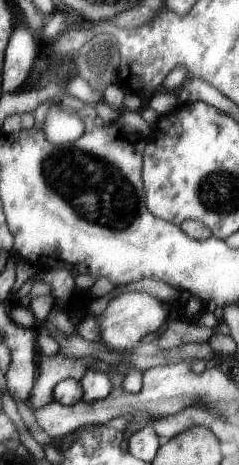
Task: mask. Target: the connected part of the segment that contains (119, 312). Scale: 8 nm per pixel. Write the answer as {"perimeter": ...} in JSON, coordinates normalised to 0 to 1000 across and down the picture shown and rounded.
{"perimeter":[[[582,626],[502,632],[456,649],[439,671],[397,682],[410,686],[427,735],[448,748],[490,755],[556,748],[611,718],[649,714],[682,695],[707,690],[699,667],[657,639],[640,641],[632,632]]]}

